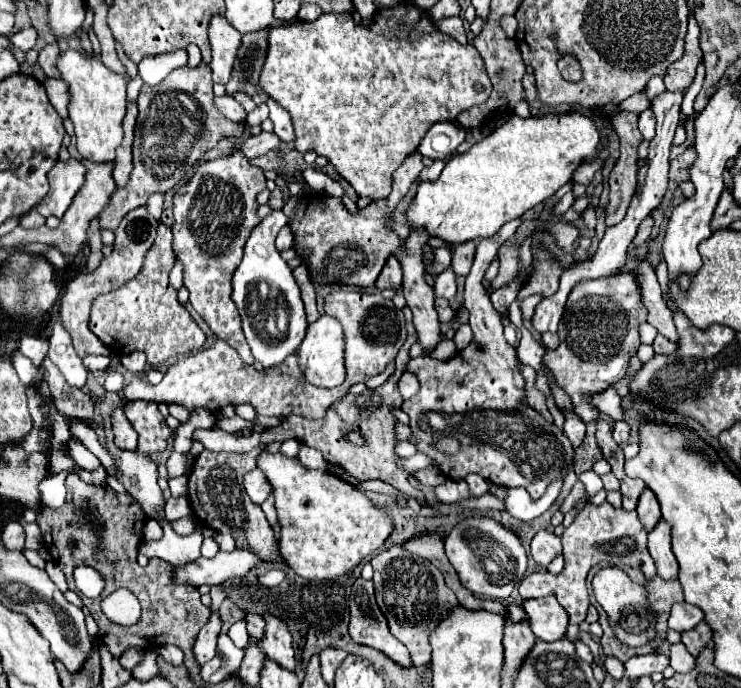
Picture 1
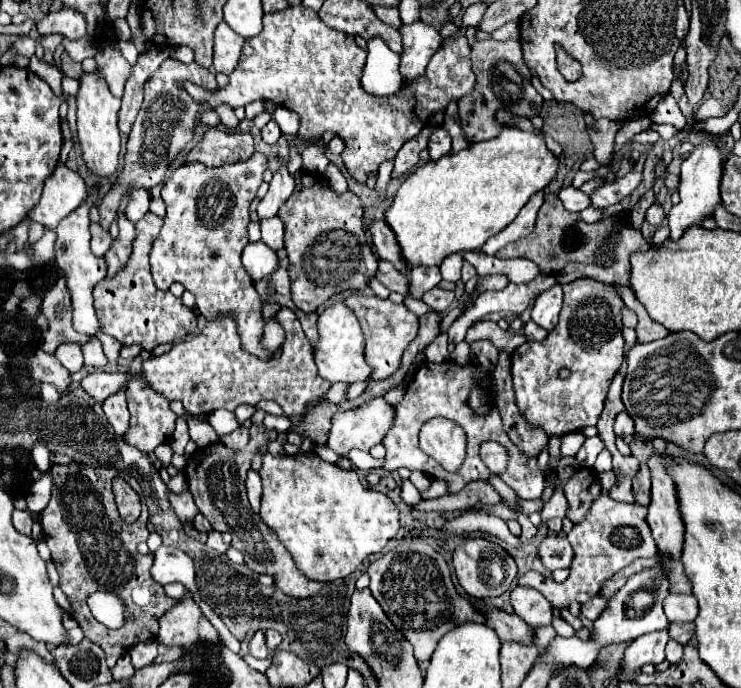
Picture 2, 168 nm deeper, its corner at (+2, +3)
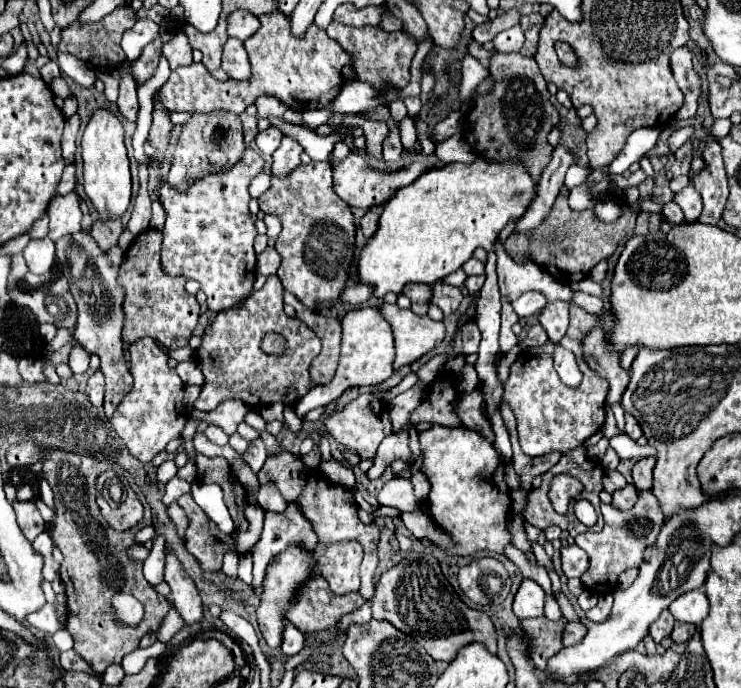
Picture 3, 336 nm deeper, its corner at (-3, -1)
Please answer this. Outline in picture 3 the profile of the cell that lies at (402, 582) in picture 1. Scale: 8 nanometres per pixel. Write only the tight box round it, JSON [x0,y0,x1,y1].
[372,551,496,663]

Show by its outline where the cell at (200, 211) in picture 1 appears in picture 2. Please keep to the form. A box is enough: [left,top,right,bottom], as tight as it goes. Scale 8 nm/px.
[151,153,271,359]

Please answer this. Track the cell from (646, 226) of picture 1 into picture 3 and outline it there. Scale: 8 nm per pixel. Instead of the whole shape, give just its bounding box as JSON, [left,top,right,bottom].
[662,201,684,225]

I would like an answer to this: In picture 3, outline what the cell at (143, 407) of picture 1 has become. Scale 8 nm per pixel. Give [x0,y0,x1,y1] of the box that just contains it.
[110,337,188,463]

